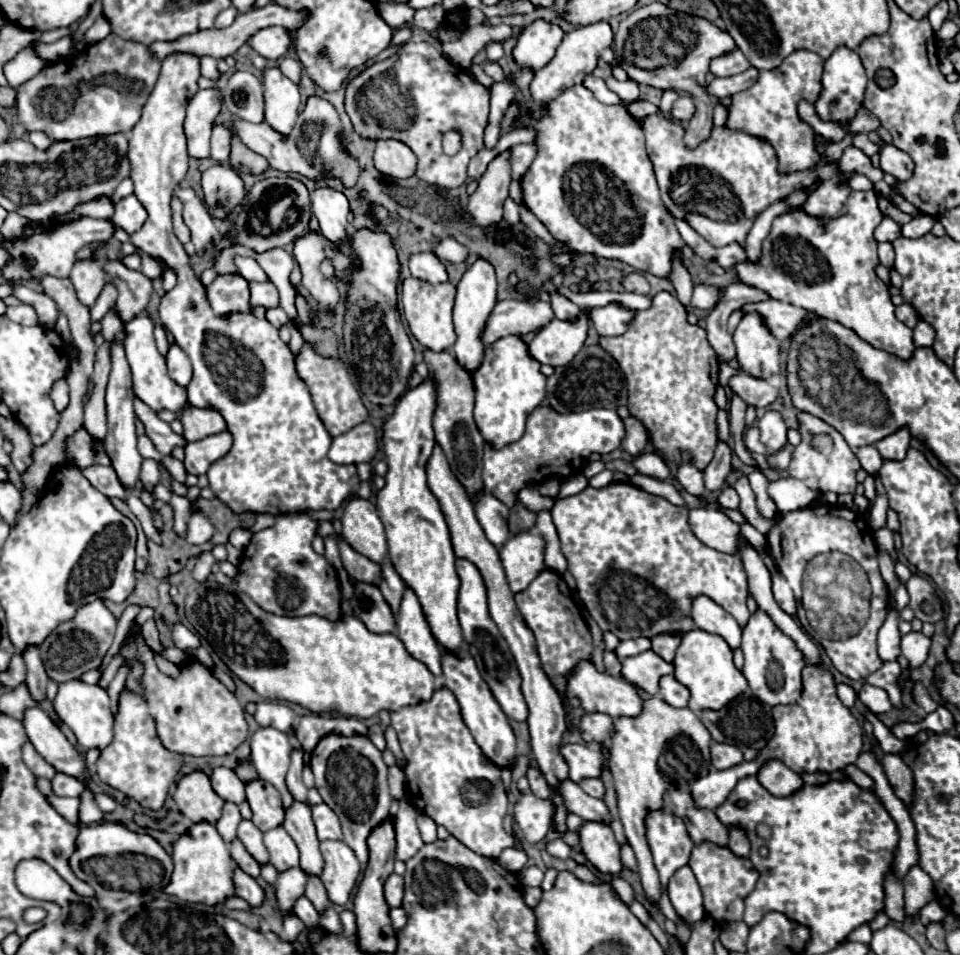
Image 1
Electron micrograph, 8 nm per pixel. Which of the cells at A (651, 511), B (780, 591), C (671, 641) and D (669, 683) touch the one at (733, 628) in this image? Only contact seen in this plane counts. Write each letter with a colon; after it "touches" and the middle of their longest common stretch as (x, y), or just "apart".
A: touches (718, 605)
B: apart
C: apart
D: apart

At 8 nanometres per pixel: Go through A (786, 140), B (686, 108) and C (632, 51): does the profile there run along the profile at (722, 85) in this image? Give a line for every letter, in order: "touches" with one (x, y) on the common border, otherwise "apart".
A: touches (750, 86)
B: apart
C: touches (705, 90)

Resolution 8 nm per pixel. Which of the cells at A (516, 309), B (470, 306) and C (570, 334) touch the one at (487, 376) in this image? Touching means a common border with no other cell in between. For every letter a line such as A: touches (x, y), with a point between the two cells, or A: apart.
A: touches (503, 336)
B: touches (481, 361)
C: touches (530, 356)

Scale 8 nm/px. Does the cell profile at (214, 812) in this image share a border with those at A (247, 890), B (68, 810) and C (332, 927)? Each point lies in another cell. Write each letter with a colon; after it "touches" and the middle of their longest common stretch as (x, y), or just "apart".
A: apart
B: apart
C: apart

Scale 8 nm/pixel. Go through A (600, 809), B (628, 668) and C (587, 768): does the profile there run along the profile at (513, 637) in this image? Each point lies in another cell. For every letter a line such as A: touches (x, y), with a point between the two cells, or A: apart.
A: touches (562, 796)
B: apart
C: touches (565, 759)

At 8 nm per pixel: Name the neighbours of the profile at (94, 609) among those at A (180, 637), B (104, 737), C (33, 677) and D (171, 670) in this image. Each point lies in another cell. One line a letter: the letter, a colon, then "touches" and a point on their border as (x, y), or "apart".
A: apart
B: touches (68, 680)
C: touches (43, 663)
D: apart

